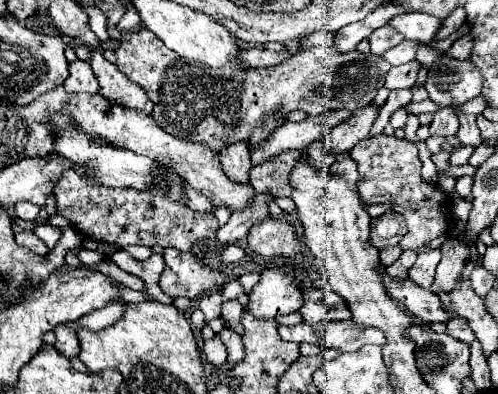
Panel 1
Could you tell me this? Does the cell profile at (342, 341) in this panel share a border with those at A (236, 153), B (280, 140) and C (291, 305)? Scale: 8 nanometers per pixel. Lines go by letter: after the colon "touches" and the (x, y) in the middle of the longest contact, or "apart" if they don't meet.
A: apart
B: apart
C: apart

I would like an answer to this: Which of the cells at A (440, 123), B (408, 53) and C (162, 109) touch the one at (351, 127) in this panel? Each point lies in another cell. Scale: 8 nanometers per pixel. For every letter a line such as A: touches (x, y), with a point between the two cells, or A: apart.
A: apart
B: apart
C: touches (361, 107)

